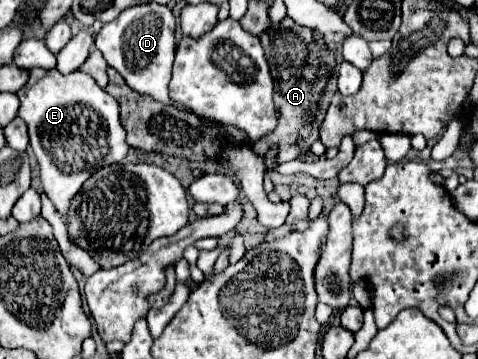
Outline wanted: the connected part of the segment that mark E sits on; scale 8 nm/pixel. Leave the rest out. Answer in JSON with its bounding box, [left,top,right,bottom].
[17,69,129,225]

